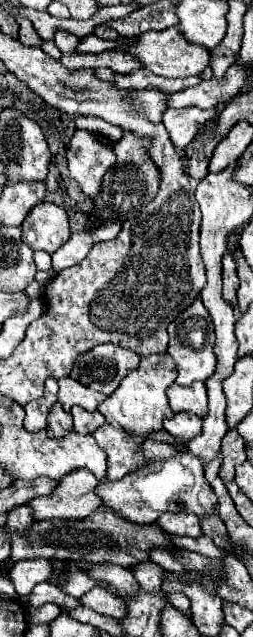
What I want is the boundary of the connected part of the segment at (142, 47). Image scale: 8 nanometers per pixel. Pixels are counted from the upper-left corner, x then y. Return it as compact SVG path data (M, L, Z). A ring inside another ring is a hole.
M171 26L169 30L161 32L149 32L143 34L141 40L129 48L123 48L125 52L131 52L135 58L139 58L147 70L151 70L157 76L167 76L167 78L185 78L185 76L195 76L201 74L209 66L209 50L201 44L189 42L183 36L183 30L179 26Z

